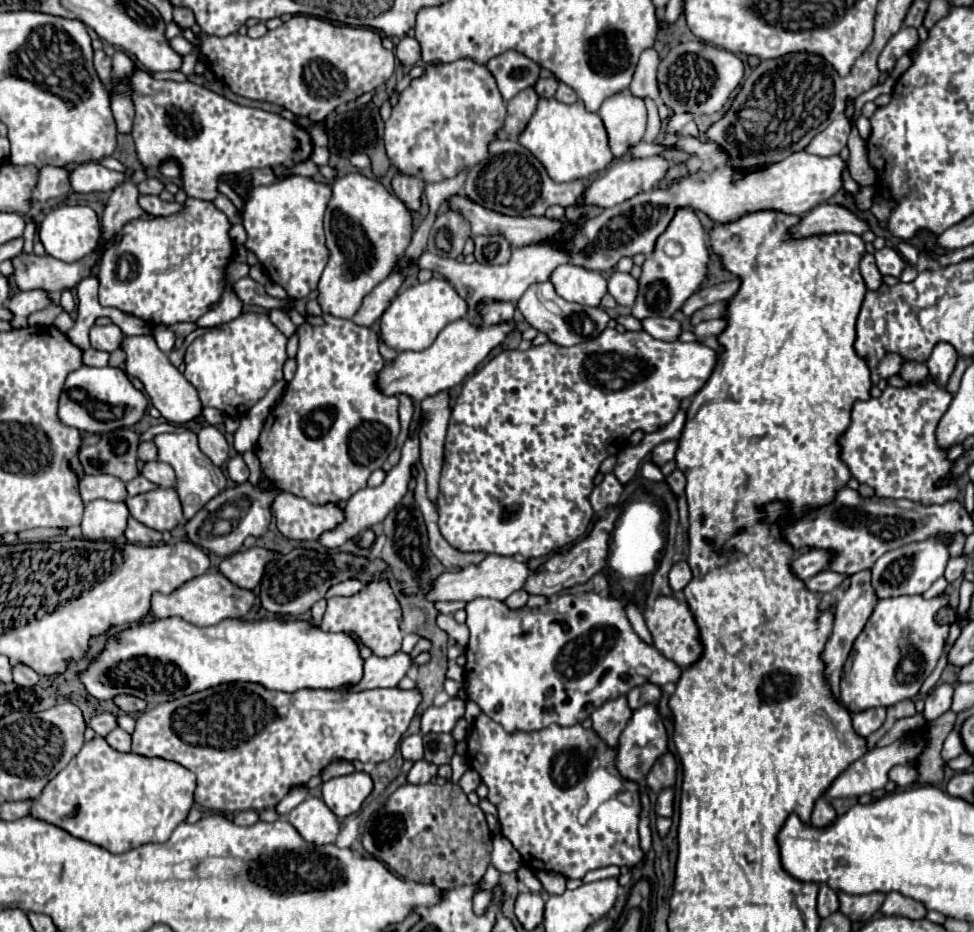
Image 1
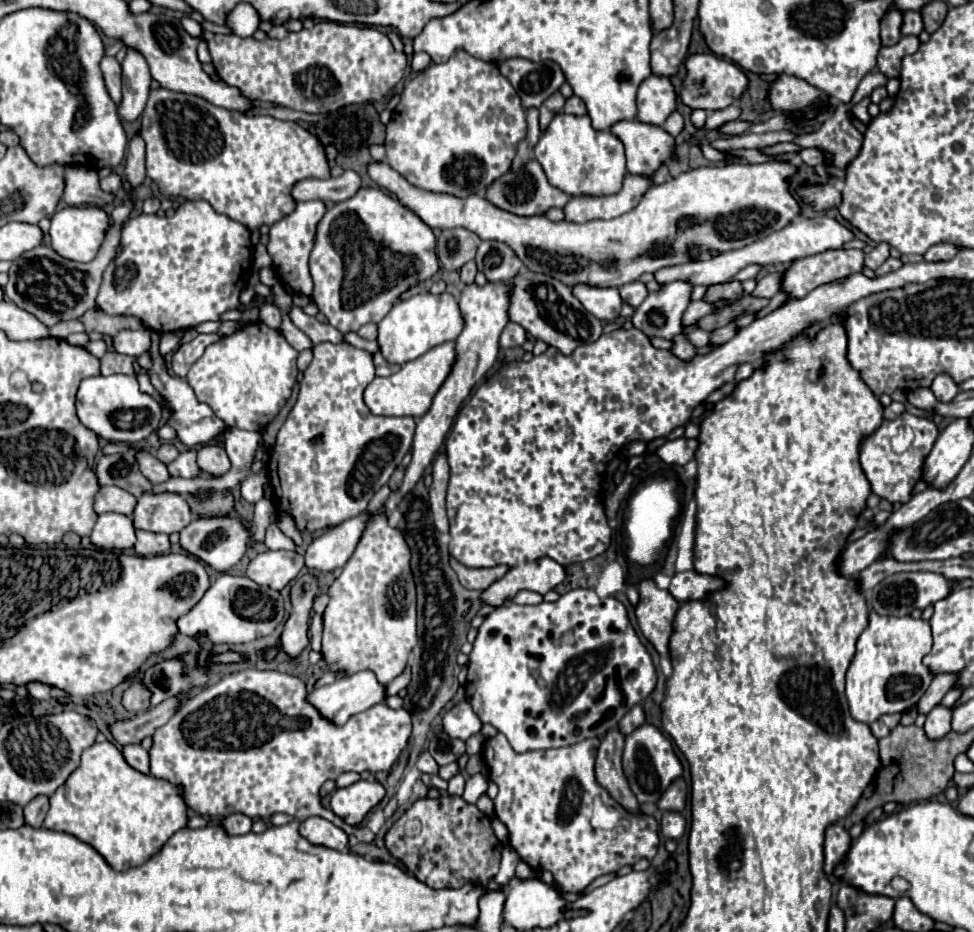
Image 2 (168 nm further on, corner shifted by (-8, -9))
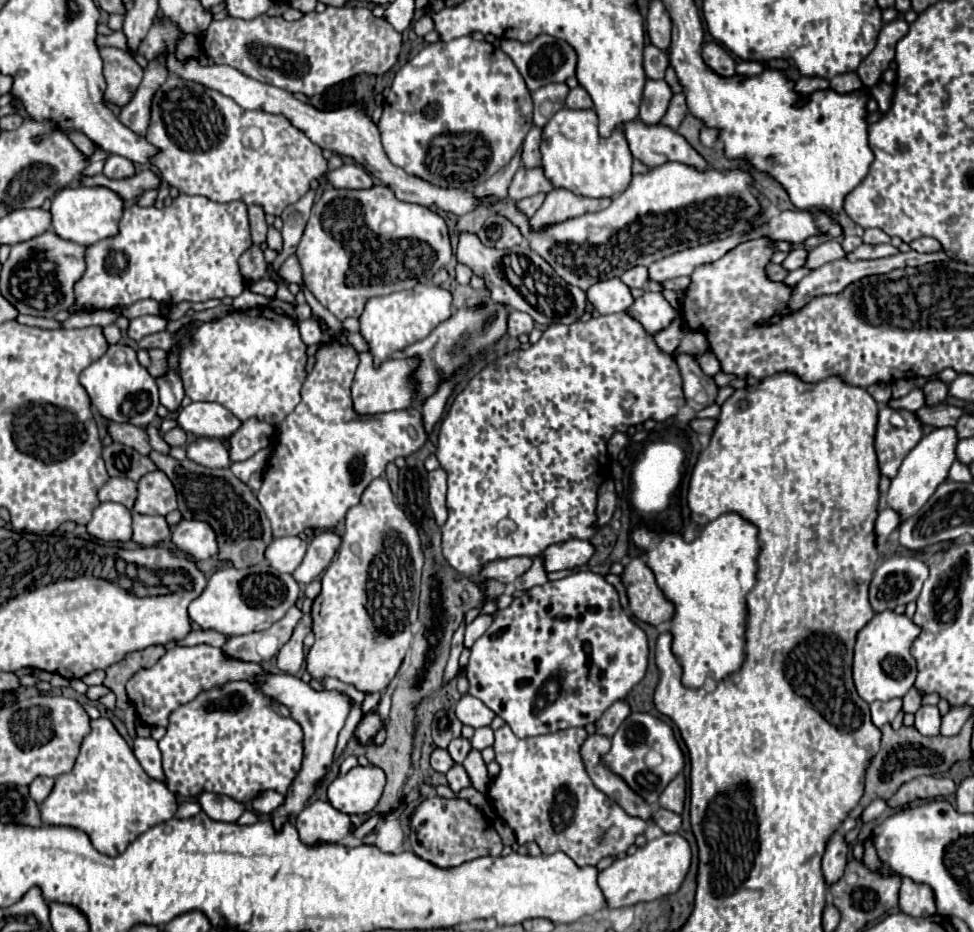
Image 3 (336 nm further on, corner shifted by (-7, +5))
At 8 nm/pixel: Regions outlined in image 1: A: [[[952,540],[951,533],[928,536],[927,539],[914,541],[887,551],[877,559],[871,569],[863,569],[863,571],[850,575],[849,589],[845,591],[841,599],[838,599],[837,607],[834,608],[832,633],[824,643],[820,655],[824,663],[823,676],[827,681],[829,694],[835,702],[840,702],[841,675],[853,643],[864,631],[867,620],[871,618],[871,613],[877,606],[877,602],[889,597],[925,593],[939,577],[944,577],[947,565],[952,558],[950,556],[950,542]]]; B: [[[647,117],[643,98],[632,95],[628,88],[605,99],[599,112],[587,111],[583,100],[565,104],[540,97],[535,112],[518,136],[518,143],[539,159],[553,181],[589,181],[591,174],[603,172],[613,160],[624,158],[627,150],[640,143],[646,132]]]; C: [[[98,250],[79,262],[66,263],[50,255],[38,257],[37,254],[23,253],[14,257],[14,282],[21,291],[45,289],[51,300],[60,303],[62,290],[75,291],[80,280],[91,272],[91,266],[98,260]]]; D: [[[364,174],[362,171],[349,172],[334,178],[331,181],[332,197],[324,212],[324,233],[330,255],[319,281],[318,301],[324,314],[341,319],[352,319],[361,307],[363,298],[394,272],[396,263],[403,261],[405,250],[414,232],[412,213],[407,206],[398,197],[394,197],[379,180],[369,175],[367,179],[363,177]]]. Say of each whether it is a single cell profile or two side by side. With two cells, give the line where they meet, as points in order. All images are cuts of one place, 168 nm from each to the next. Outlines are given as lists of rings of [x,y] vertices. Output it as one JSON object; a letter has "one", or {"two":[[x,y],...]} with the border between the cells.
{"A":{"two":[[871,569],[870,582],[879,600]]},"B":{"two":[[598,112],[597,114],[606,132],[609,150],[615,158]]},"C":"one","D":"one"}

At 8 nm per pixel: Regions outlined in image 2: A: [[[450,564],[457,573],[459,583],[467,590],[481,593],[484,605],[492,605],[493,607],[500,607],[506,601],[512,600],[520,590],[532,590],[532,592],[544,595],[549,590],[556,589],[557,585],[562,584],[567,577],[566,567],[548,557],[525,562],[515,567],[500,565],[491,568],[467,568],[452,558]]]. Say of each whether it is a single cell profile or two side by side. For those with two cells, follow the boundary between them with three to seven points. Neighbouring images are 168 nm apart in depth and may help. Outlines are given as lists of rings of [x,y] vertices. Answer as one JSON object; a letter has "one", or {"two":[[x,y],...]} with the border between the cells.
{"A":{"two":[[510,567],[499,579],[481,593]]}}

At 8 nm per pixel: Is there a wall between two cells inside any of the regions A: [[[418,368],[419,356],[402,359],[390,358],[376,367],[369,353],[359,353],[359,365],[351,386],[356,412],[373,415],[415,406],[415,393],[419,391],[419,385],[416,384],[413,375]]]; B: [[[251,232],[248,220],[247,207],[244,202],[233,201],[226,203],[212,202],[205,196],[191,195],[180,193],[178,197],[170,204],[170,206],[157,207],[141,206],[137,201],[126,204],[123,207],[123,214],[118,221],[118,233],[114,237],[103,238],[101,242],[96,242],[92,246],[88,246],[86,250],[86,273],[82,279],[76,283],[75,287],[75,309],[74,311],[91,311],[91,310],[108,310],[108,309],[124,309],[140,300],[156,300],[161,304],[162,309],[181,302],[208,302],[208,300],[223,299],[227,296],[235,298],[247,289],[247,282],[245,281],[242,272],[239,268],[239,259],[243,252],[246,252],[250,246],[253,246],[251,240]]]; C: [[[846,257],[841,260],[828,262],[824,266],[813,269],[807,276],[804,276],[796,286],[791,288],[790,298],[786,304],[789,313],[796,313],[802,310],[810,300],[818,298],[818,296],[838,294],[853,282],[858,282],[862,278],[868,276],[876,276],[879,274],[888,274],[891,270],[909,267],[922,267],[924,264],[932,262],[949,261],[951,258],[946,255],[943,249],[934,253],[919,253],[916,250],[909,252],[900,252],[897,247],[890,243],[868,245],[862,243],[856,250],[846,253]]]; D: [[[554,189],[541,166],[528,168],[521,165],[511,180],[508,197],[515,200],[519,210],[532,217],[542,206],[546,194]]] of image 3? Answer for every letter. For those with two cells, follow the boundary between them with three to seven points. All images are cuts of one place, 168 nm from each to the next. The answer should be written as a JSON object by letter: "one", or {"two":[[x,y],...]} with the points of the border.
{"A":"one","B":"one","C":{"two":[[899,251],[893,255],[869,259],[850,260],[845,257]]},"D":{"two":[[545,194],[538,192],[523,197],[516,202]]}}

